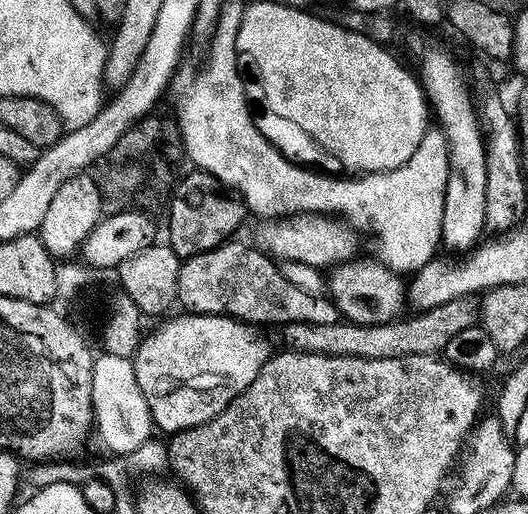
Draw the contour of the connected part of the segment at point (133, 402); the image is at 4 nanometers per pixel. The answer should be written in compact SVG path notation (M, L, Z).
M100 352L93 367L93 411L95 412L94 436L111 453L131 454L146 441L152 440L151 412L137 387L135 363L132 358Z

